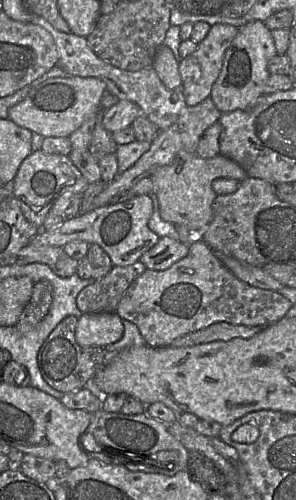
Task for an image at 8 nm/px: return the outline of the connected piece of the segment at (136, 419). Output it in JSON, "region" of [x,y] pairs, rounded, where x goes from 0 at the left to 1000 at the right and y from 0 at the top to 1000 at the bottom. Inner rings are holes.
{"region":[[[345,818],[311,828],[294,858],[270,872],[270,892],[304,916],[365,928],[483,926],[483,944],[568,954],[628,938],[639,902],[571,862],[568,850],[483,826],[429,830],[409,824],[355,824]],[[551,900],[598,902],[605,920],[578,940],[520,930],[514,910]]]}

